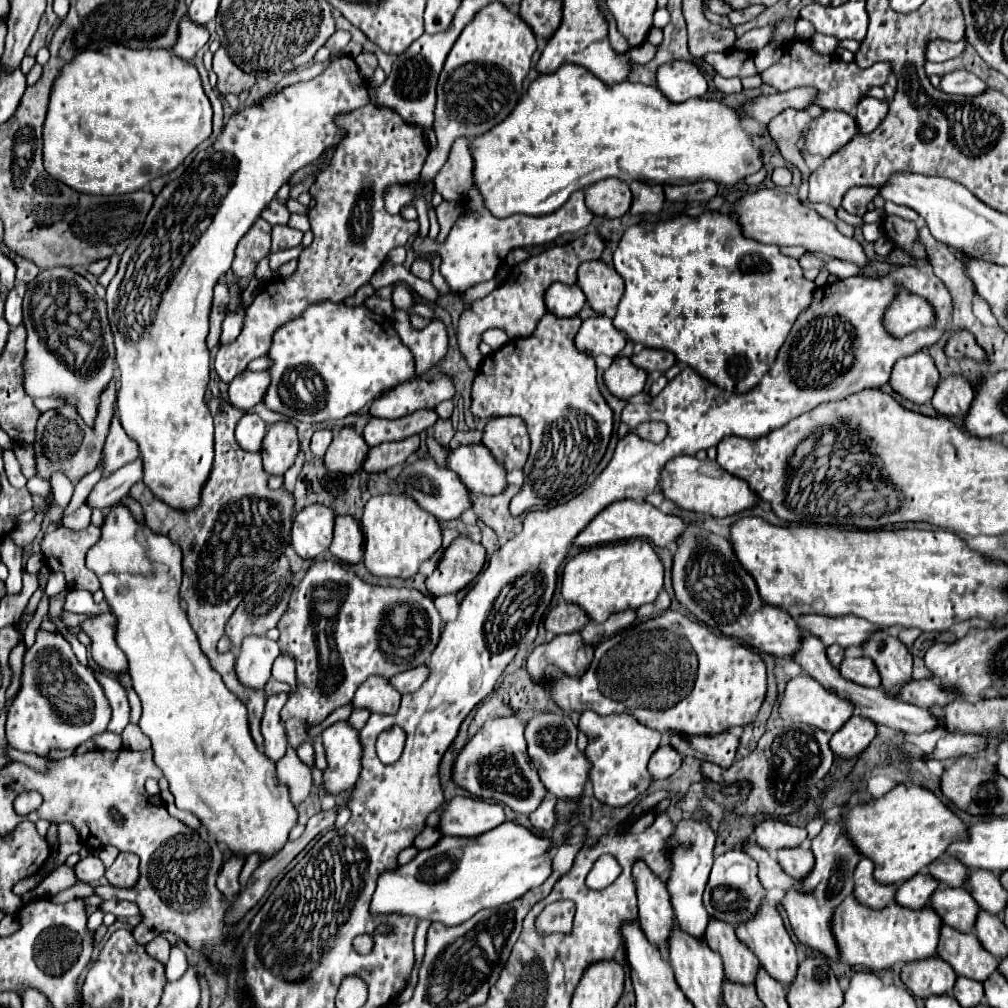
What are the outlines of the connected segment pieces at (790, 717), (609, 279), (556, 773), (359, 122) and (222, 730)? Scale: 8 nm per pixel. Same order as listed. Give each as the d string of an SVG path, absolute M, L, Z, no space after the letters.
M802 672L800 676L792 678L786 684L786 690L784 690L784 694L780 698L780 704L778 704L778 714L786 724L804 722L804 724L810 724L810 726L816 726L816 728L824 730L826 734L834 734L852 716L852 704L848 704L848 700L842 700L836 694L824 690L816 680L812 680L806 672Z
M602 260L580 264L578 286L586 294L588 306L598 314L604 314L606 308L616 308L624 294L622 276Z
M540 712L526 724L526 742L528 742L528 756L534 768L540 774L542 784L548 792L556 794L558 798L576 798L582 796L584 784L588 782L590 764L582 758L580 750L576 748L578 728L570 720L570 716L560 716L554 712Z
M372 104L336 116L336 124L340 124L344 136L330 164L316 176L310 188L316 198L314 208L308 212L314 242L302 250L292 276L262 284L254 302L246 308L240 336L232 344L220 346L214 366L224 382L244 372L250 360L268 354L276 328L300 316L308 304L320 300L342 302L354 296L384 264L386 254L396 246L404 246L406 240L418 232L418 220L408 222L384 210L382 194L392 182L408 184L418 178L428 156L424 128L404 122L402 116L390 108L376 108Z
M116 504L100 526L100 540L88 550L86 564L98 576L106 602L116 616L116 644L128 658L132 688L142 700L140 730L152 740L154 764L164 772L170 792L180 810L190 810L216 842L226 844L232 852L260 852L274 856L288 840L298 812L290 802L288 788L276 778L276 766L264 756L248 730L244 704L226 688L222 676L214 672L208 656L198 646L196 632L188 624L180 600L182 552L168 536L158 536L146 524L134 520L128 506Z

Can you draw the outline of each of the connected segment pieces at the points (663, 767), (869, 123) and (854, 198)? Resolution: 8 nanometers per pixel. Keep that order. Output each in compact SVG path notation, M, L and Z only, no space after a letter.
M664 738L648 762L648 772L652 780L664 780L672 776L680 768L680 764L682 764L682 756Z
M870 96L860 100L858 114L856 114L860 134L870 134L872 130L876 130L876 126L880 124L880 120L884 120L886 114L888 114L886 100L878 100L878 98L870 98Z
M852 188L844 200L842 200L842 208L854 216L864 216L866 212L866 204L876 196L876 188Z

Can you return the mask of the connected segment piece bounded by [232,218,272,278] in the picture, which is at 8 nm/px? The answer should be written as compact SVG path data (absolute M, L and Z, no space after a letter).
M258 218L252 228L246 232L244 240L240 240L236 248L236 256L232 262L232 272L236 278L246 278L254 274L256 264L270 250L270 224L264 218Z

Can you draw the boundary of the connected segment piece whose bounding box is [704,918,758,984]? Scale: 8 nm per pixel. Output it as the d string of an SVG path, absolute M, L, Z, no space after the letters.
M710 918L708 928L704 932L704 940L708 942L710 948L720 952L728 980L740 984L754 984L754 976L758 970L756 956L752 956L752 950L740 944L732 924Z

